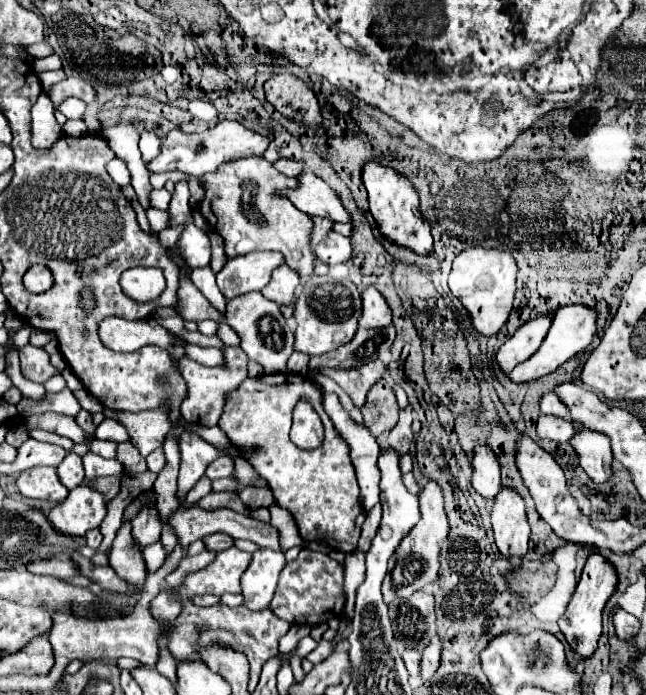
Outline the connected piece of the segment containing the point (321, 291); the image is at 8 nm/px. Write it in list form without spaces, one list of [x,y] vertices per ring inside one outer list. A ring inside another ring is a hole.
[[[311,276],[303,282],[303,292],[295,302],[293,318],[297,322],[295,330],[295,350],[315,356],[331,352],[343,344],[347,344],[355,332],[361,316],[361,294],[353,284],[343,286],[325,276]]]

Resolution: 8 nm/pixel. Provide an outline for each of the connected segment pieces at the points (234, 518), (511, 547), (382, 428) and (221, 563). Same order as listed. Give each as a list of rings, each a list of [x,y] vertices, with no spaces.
[[[179,506],[167,520],[167,524],[173,528],[175,536],[177,536],[177,542],[181,542],[181,548],[183,548],[183,557],[187,556],[187,550],[189,544],[193,540],[199,540],[199,538],[205,538],[207,534],[213,534],[213,532],[225,532],[233,538],[245,538],[245,540],[251,540],[255,542],[257,546],[261,548],[271,548],[271,550],[279,550],[279,534],[277,530],[271,526],[271,524],[263,524],[259,520],[253,520],[245,514],[239,514],[239,512],[231,512],[229,508],[217,508],[217,510],[203,510],[203,508],[197,508],[197,506],[191,506],[191,508],[185,508],[185,506]]]
[[[503,488],[495,498],[491,522],[497,550],[507,560],[521,560],[529,550],[529,524],[523,498],[517,492]]]
[[[379,380],[369,392],[365,406],[361,407],[363,424],[373,435],[379,438],[386,430],[391,430],[397,424],[397,400],[387,380]]]
[[[235,546],[229,548],[229,550],[223,550],[223,552],[219,552],[215,556],[215,560],[209,566],[205,566],[203,570],[197,570],[195,574],[189,574],[185,578],[185,582],[183,582],[183,586],[177,588],[177,592],[179,592],[181,598],[193,598],[193,596],[201,596],[201,594],[223,596],[225,592],[229,592],[229,594],[241,594],[239,580],[241,580],[241,574],[247,570],[249,562],[251,562],[251,554],[249,552],[241,552]]]

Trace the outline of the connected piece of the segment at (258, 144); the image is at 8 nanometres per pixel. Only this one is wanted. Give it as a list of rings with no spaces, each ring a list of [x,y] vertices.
[[[223,120],[199,134],[185,134],[181,130],[171,130],[165,136],[159,156],[155,160],[151,160],[147,164],[147,168],[153,174],[179,170],[179,172],[201,178],[203,174],[217,170],[217,166],[223,162],[231,162],[231,160],[239,160],[239,158],[247,158],[247,156],[261,156],[267,150],[267,146],[269,146],[269,140],[265,136],[247,130],[245,126],[241,126],[235,120]]]

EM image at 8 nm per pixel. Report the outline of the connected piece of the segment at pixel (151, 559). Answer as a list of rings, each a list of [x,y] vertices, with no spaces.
[[[161,542],[147,546],[147,548],[145,548],[145,552],[143,552],[143,558],[145,558],[147,574],[151,574],[151,572],[155,572],[157,568],[161,568],[161,566],[163,566],[163,562],[165,562],[165,550],[163,550]]]

